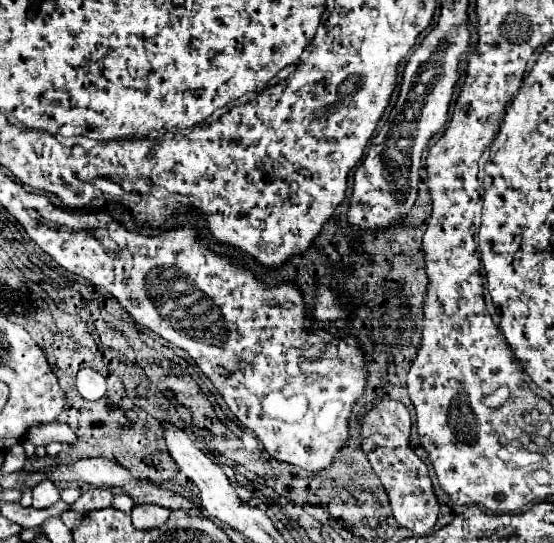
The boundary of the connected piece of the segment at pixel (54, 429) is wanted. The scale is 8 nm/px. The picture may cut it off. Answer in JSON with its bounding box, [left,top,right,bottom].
[25,421,77,445]

